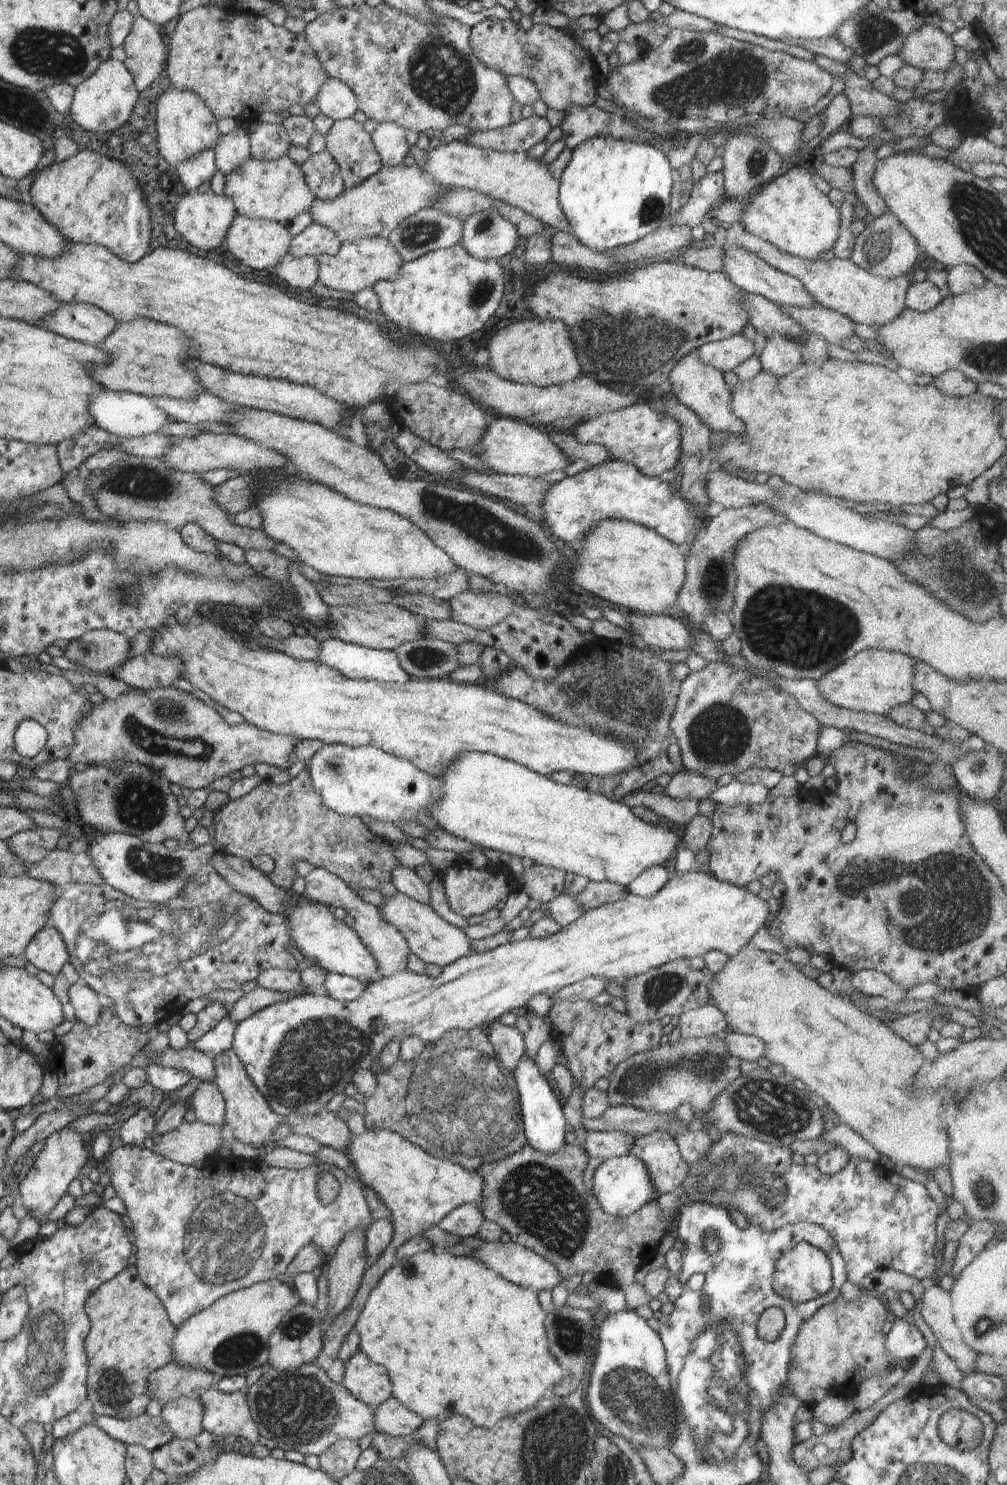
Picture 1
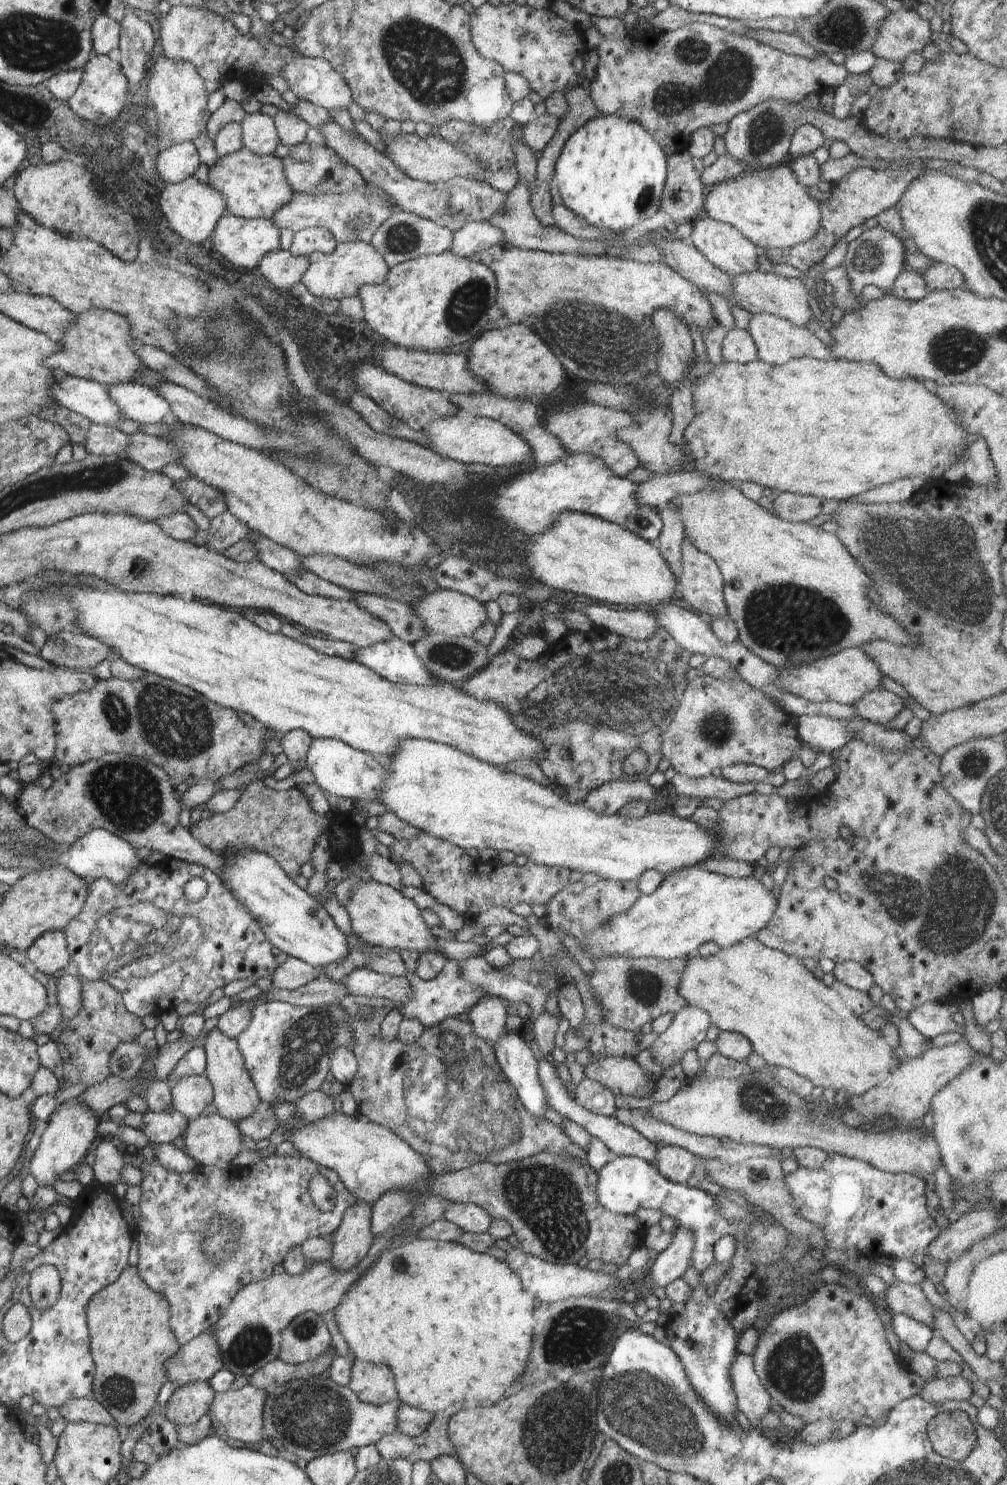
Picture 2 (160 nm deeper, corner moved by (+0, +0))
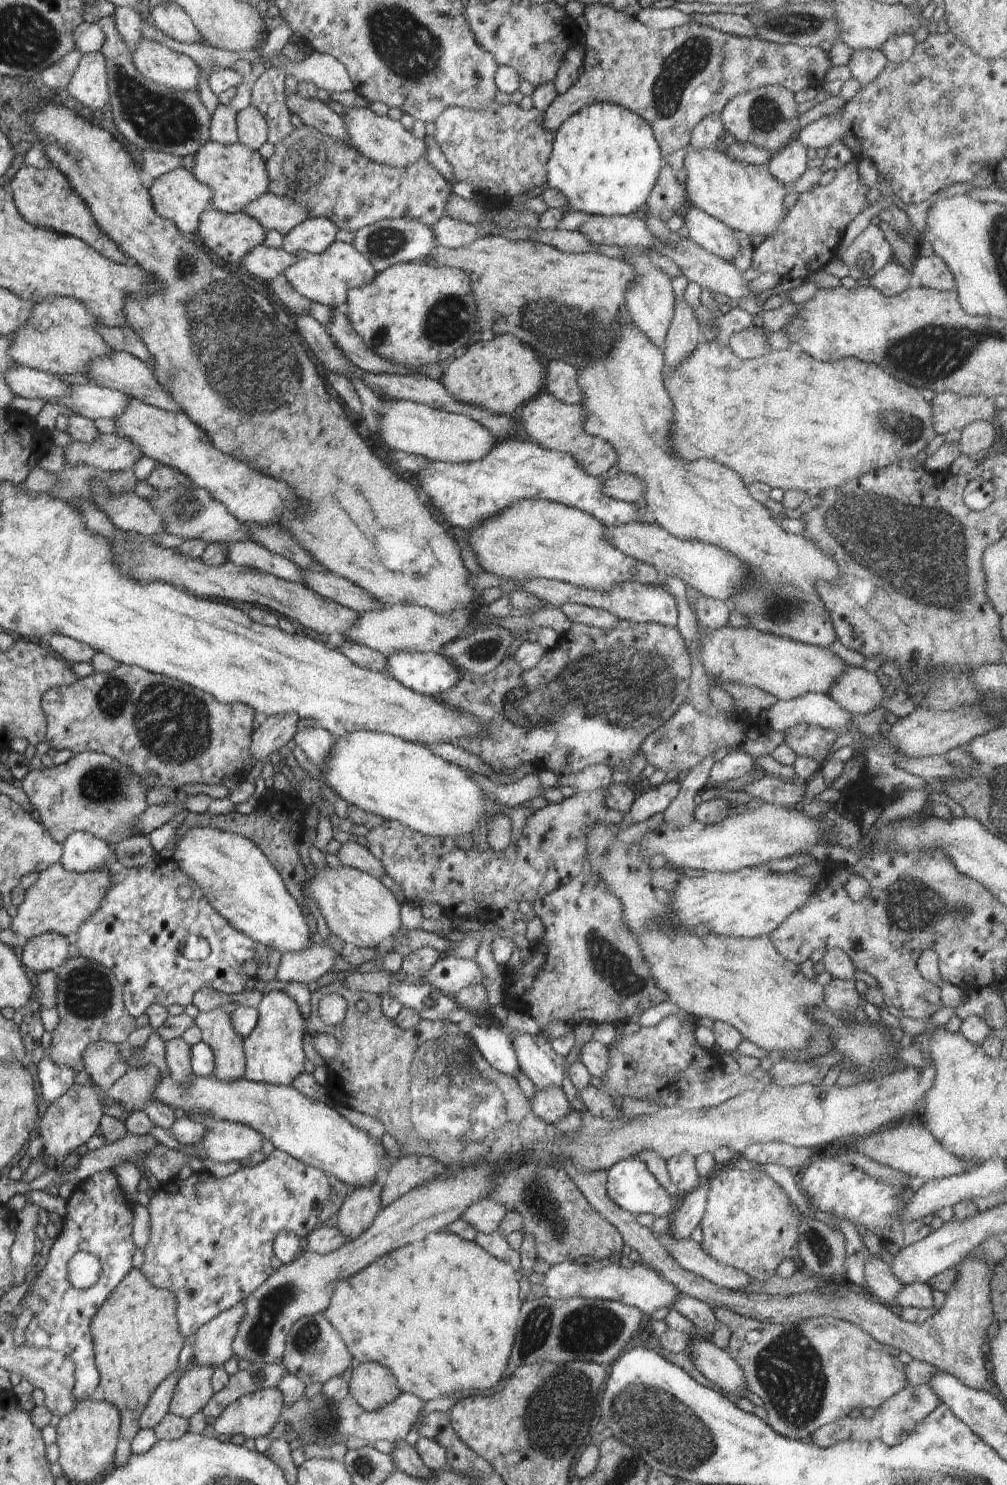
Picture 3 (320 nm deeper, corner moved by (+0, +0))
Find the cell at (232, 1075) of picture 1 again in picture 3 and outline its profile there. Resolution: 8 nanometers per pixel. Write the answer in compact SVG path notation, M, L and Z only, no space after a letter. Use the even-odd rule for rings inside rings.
M222 1008L201 1012L193 1020L200 1028L201 1041L212 1050L214 1056L214 1078L222 1082L244 1080L246 1058L243 1039L230 1024L230 1014Z

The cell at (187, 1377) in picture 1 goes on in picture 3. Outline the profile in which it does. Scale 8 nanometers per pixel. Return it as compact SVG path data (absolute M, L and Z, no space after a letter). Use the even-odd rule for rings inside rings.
M244 1302L222 1312L196 1332L192 1348L193 1366L218 1368L232 1358L232 1342L244 1318Z

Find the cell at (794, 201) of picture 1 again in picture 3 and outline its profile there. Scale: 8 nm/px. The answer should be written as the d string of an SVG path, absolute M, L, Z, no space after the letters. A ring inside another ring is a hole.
M688 146L686 149L684 184L690 205L749 238L762 235L766 240L776 232L776 228L780 228L782 220L789 214L789 209L786 211L783 204L788 190L770 174L767 166L736 162L726 154L726 148L723 151L716 150L715 146L708 150L696 150Z

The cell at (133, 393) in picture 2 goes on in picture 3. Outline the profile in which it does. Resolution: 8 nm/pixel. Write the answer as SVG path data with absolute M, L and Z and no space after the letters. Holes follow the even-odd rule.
M88 384L72 386L70 396L56 402L79 416L95 421L99 418L114 420L124 412L130 400L132 396L124 394L122 390L110 390L110 388Z

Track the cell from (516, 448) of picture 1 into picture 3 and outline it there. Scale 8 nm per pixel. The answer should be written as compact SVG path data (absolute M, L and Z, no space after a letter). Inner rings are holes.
M404 399L382 400L384 408L378 416L378 430L374 431L381 444L392 451L423 456L432 462L476 462L492 452L498 438L478 422L466 416L445 412Z

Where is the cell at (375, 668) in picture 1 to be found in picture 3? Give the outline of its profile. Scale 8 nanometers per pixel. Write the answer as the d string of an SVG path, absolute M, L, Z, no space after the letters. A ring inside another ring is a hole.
M436 651L426 653L394 652L386 656L386 670L406 689L427 696L446 692L458 685L461 673Z

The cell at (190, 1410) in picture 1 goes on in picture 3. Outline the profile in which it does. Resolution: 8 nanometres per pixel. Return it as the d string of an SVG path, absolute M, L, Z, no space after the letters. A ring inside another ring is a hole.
M191 1366L180 1378L170 1402L169 1413L180 1418L190 1419L200 1412L214 1396L211 1386L212 1366Z

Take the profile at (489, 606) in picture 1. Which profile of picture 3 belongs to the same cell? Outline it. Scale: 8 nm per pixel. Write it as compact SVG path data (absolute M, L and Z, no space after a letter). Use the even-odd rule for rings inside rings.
M416 604L386 606L380 610L364 612L364 614L358 612L356 624L352 624L352 628L348 628L348 632L342 638L348 638L350 642L368 646L375 652L380 652L384 657L390 656L394 652L437 652L442 645L471 631L470 624L474 618L472 612L472 608L464 608L464 610L460 608L450 614L436 614L436 612Z

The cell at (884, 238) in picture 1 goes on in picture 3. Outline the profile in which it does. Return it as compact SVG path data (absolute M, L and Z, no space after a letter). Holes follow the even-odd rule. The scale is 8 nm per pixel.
M869 225L848 246L841 261L854 281L872 280L888 262L894 261L894 252L878 226Z

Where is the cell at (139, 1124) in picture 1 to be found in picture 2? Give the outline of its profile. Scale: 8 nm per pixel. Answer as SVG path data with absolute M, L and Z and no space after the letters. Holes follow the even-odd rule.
M153 1111L144 1114L144 1122L140 1131L147 1137L150 1143L154 1145L170 1144L184 1135L186 1124L189 1120L180 1112L156 1113Z

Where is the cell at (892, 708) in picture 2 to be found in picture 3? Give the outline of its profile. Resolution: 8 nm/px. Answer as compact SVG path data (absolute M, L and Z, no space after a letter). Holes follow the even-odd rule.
M850 666L840 676L838 684L828 690L828 697L847 712L862 716L880 706L887 696L884 688L874 673Z

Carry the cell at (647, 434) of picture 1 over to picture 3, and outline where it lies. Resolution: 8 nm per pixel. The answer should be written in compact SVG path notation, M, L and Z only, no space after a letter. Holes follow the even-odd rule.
M546 392L530 399L517 411L517 417L522 420L522 428L527 430L531 440L541 448L564 452L576 458L576 462L586 468L590 476L600 477L618 462L616 450L603 439L591 436L584 430L586 410L581 405L568 405Z

